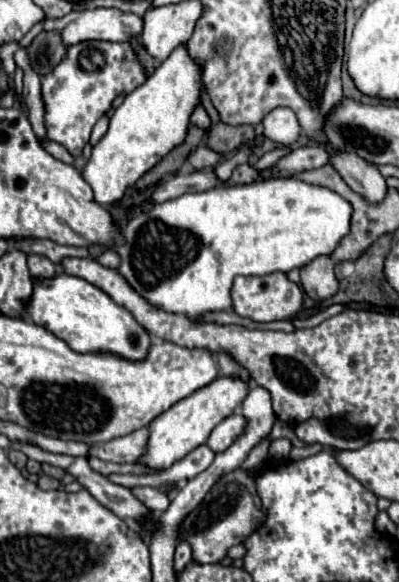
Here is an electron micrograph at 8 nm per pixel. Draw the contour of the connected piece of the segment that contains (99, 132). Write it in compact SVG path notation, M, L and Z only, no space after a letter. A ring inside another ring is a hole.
M103 115L99 121L97 121L97 125L93 127L93 133L91 133L91 147L95 147L103 137L105 137L105 133L107 133L107 125L109 125L109 119L107 119L107 115Z

